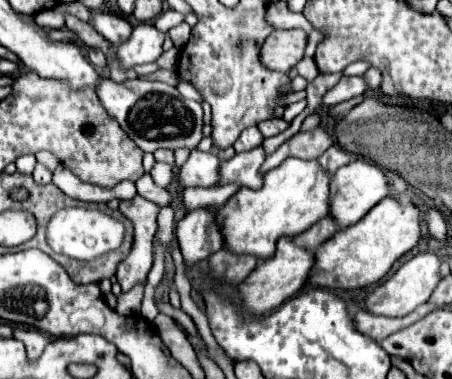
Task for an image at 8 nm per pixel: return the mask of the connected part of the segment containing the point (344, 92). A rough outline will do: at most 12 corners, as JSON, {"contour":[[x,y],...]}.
{"contour":[[344,76],[322,106],[340,104],[368,90],[364,76]]}

